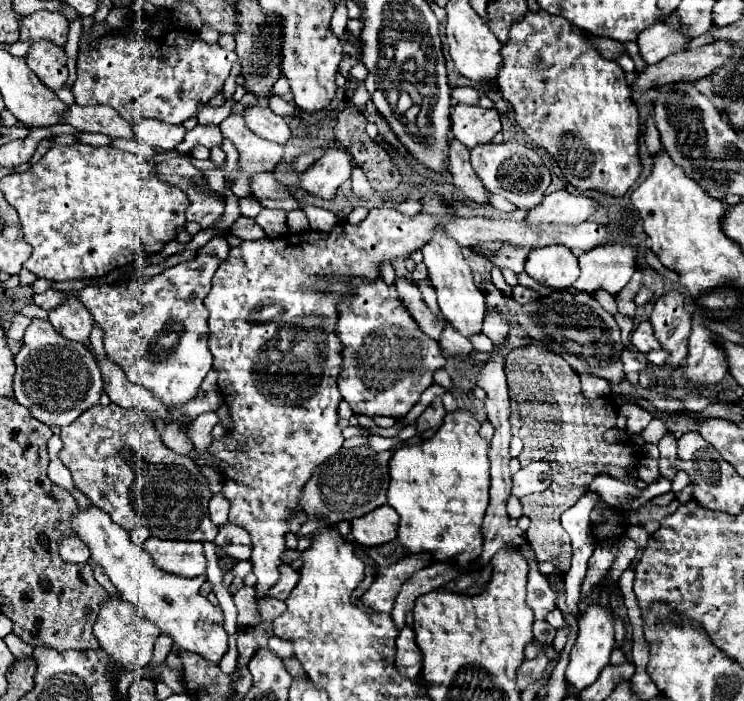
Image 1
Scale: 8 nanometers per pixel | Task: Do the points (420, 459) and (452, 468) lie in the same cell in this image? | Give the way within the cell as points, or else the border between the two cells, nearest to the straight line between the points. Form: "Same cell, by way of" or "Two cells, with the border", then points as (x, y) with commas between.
Same cell, by way of (434, 465)

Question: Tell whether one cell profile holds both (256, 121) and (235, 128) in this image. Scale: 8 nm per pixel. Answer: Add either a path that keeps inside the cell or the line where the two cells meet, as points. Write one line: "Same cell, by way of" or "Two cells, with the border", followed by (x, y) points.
Two cells, with the border (241, 115), (246, 126), (256, 136), (265, 138), (273, 143), (286, 145)

